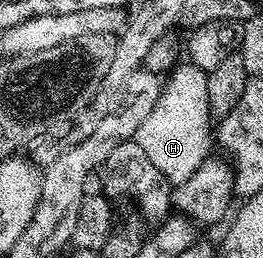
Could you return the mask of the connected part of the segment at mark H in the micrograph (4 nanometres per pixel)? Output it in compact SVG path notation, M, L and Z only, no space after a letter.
M191 63L177 64L163 82L154 111L146 115L146 123L142 123L136 132L136 144L146 151L146 159L150 159L169 182L181 183L190 179L210 156L208 144L211 146L214 141L214 118L206 95L207 82L205 70Z

